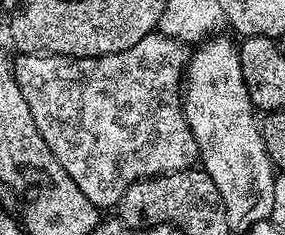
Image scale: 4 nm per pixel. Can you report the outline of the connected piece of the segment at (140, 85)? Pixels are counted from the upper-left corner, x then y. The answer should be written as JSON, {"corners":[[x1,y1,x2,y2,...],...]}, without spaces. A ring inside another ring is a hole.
{"corners":[[154,31,139,39,135,47,127,47,127,51,119,51,102,57,61,57,57,53,43,53,40,55,29,55,25,60,25,77,23,73,23,88,27,107,31,107,31,119,35,119,35,127,39,135,43,135,43,143,59,159,63,171,75,179,75,187,87,195,87,199,98,210,108,207,115,207,119,199,123,199,123,191,131,187,131,183,142,181,148,177,158,177,164,173,174,173,180,169,192,169,198,164,197,144,193,138,191,127,187,127,185,110,183,108,183,74,187,64,187,49,180,45,178,38,173,35,166,35,160,31]]}

